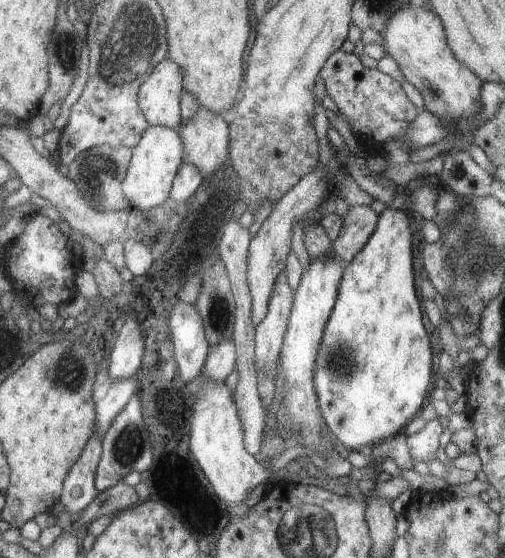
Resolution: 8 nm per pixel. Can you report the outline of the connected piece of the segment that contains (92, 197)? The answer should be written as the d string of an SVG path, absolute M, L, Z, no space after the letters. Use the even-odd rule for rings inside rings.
M109 144L95 146L79 153L68 165L68 178L75 183L78 193L95 211L122 210L131 207L123 193L122 183L132 158L132 149L127 146L111 147Z

